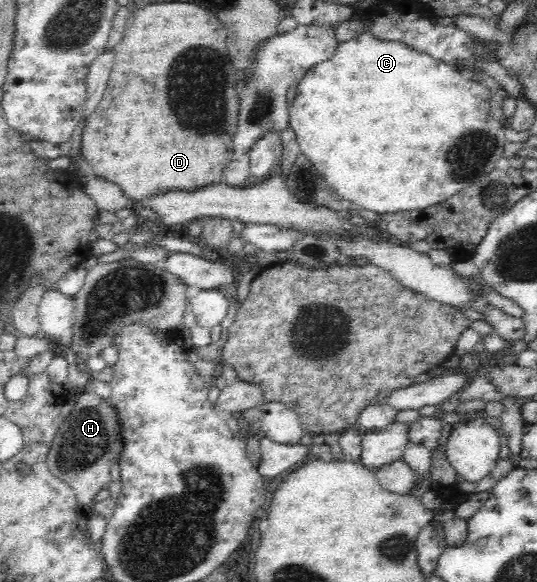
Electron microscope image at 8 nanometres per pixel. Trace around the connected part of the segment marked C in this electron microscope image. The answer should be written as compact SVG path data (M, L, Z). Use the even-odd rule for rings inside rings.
M370 33L358 34L351 40L340 42L328 60L311 66L298 82L296 89L295 100L289 106L289 123L300 145L301 154L316 168L326 185L338 196L342 196L343 201L350 204L358 202L356 207L370 210L379 216L417 211L441 204L462 188L468 188L482 176L490 174L504 155L507 142L504 140L502 127L491 115L491 103L496 99L496 96L492 96L492 88L468 78L460 70L444 64L441 60L408 48L404 43L388 42Z

